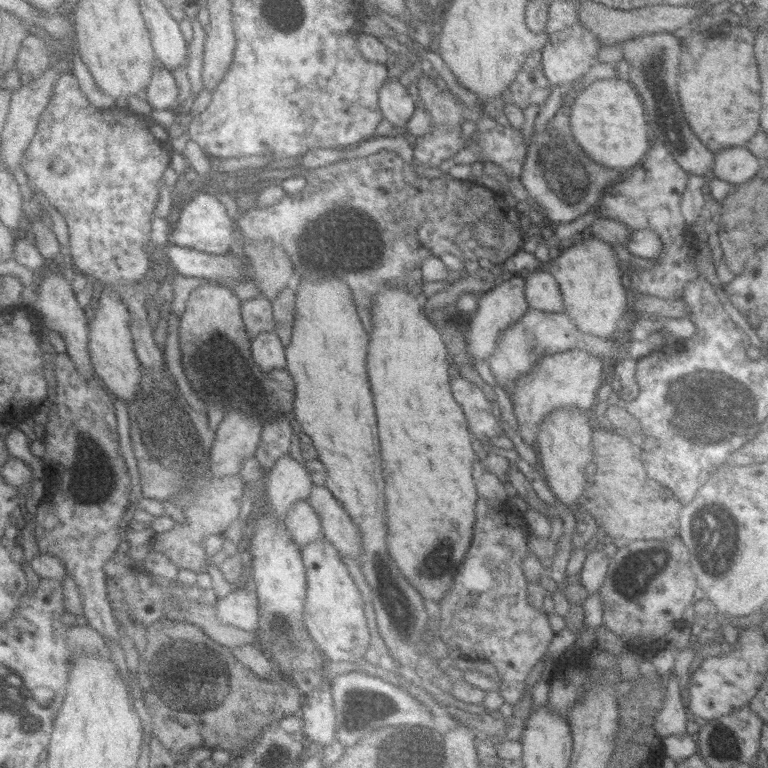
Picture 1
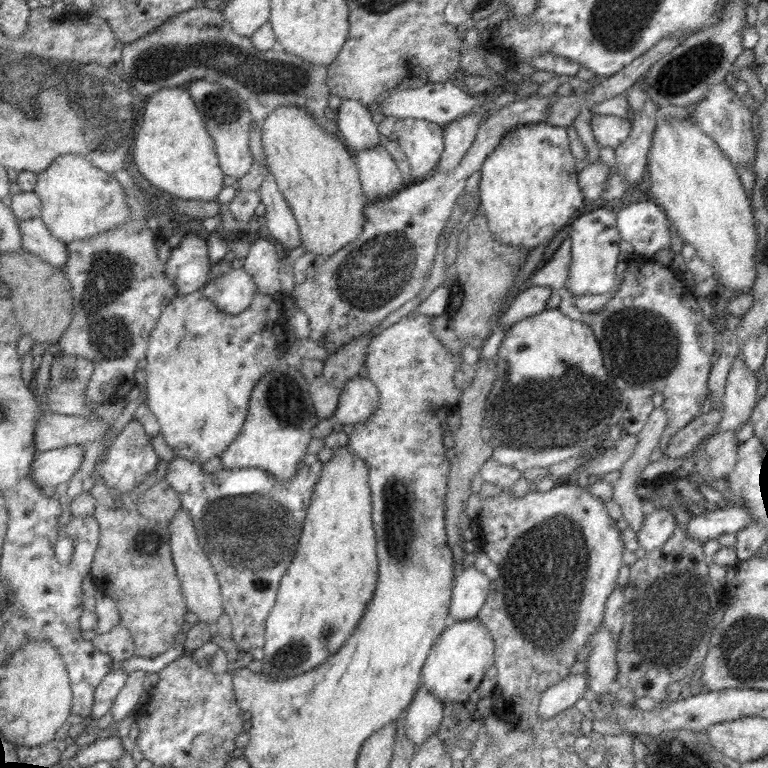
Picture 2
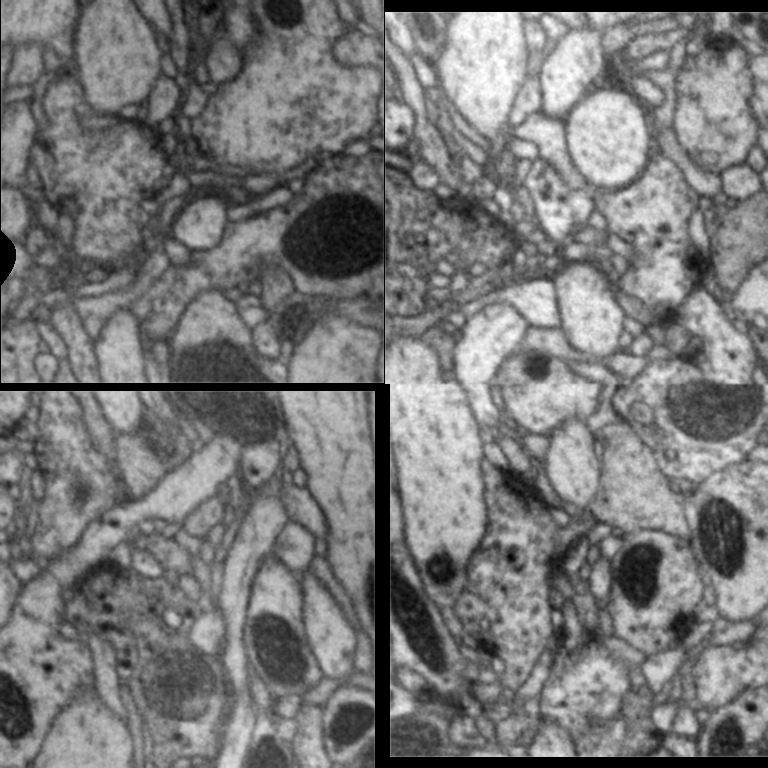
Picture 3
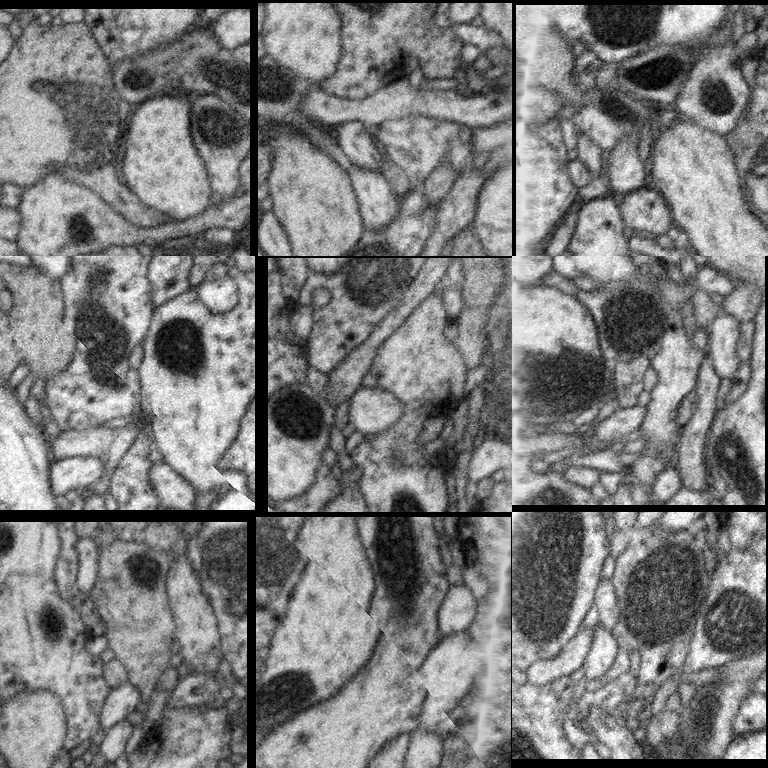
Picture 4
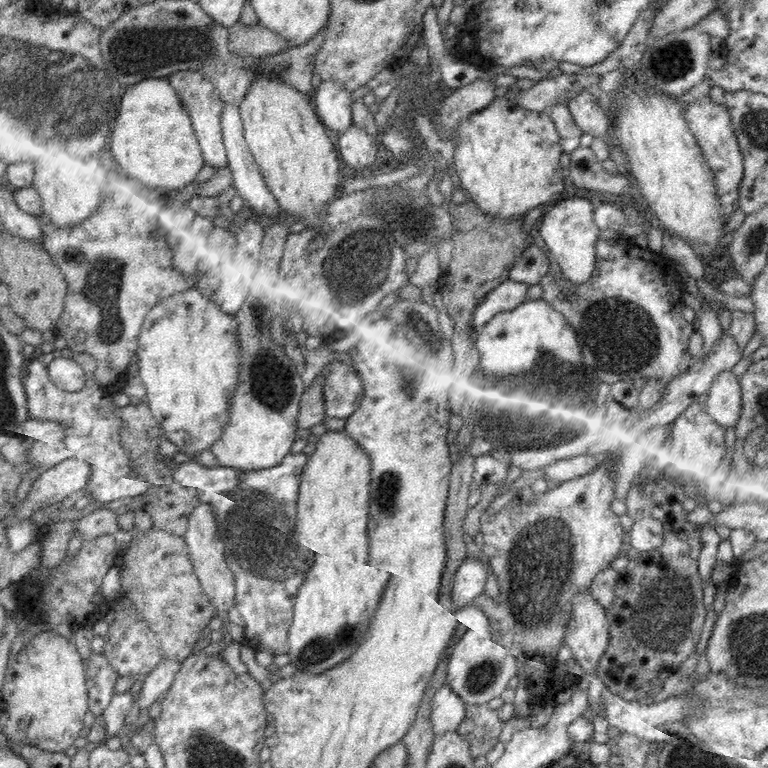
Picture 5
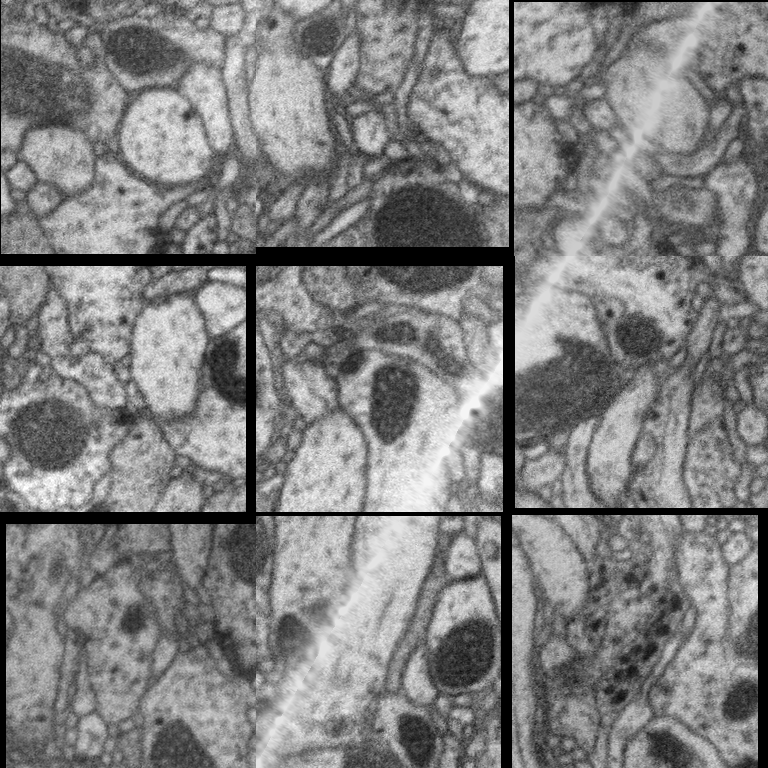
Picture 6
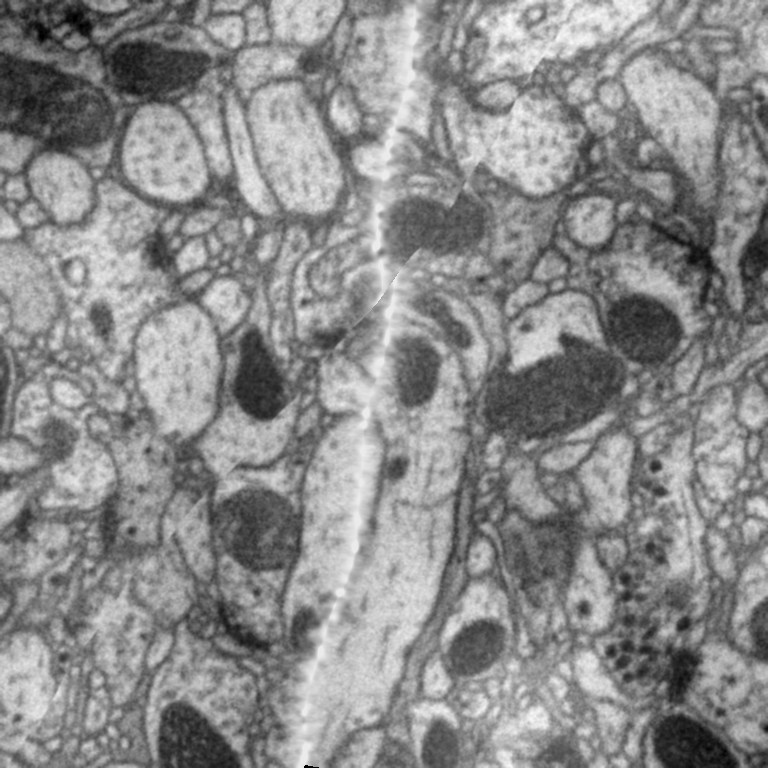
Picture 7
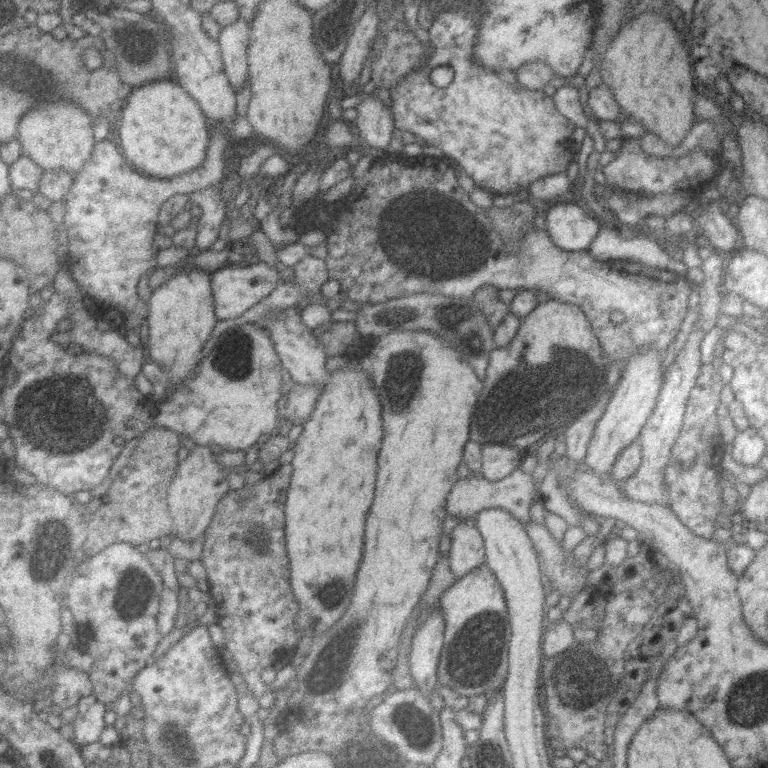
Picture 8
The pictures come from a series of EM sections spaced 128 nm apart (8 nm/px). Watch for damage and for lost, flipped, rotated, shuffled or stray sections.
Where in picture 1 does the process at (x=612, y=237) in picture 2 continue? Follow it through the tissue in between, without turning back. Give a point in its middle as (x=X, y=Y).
(x=203, y=224)

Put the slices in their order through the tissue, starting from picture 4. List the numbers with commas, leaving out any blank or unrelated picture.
4, 2, 5, 7, 6, 8, 3, 1

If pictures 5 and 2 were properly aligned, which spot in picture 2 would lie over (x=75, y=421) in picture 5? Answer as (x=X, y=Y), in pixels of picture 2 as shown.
(x=80, y=422)

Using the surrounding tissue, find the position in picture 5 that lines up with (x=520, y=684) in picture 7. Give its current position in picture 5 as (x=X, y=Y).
(x=531, y=707)

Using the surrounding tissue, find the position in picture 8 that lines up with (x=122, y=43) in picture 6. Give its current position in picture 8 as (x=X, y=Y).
(x=125, y=39)

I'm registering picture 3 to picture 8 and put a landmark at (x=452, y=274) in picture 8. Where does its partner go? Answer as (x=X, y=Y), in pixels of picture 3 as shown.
(x=315, y=273)

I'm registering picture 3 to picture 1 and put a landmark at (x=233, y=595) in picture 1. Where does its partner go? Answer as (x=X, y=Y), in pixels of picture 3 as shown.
(x=223, y=601)

